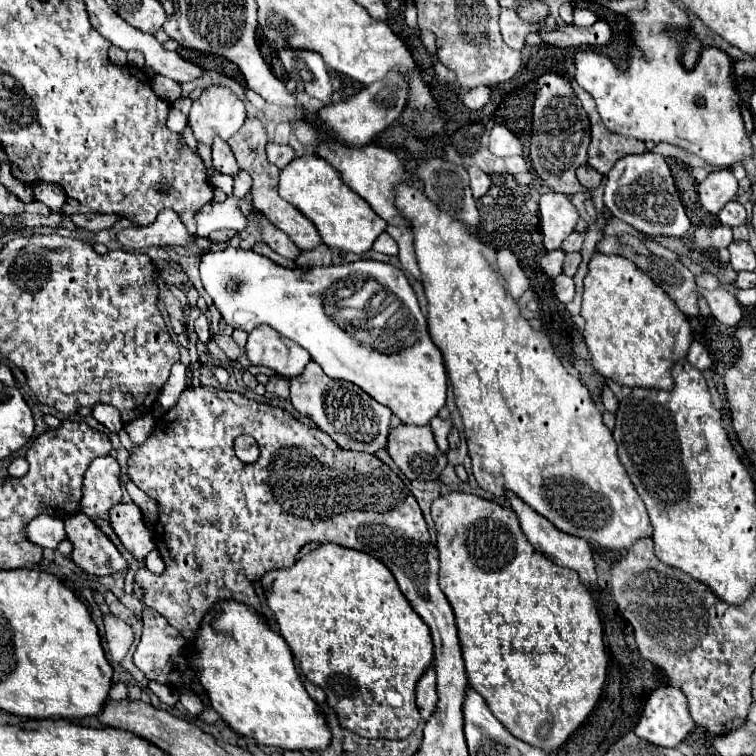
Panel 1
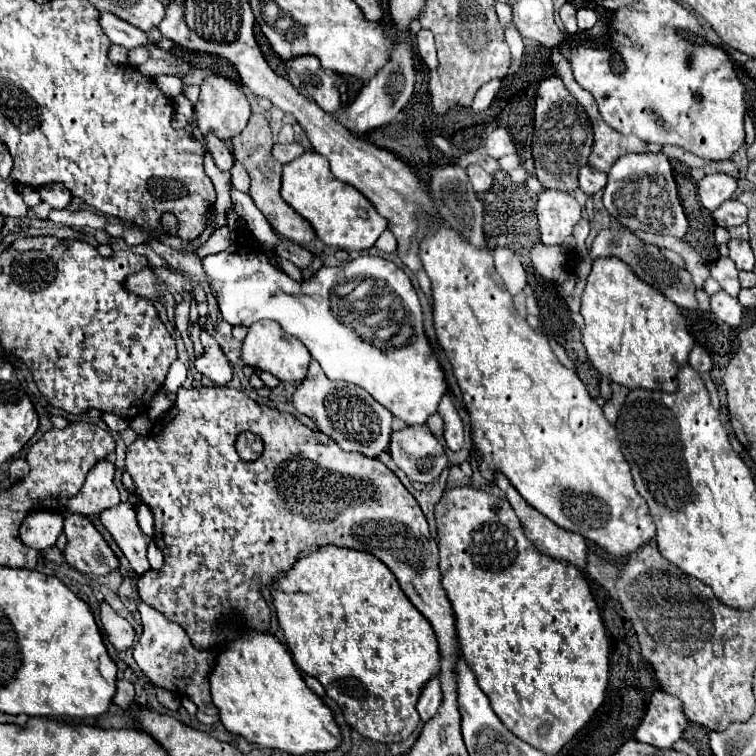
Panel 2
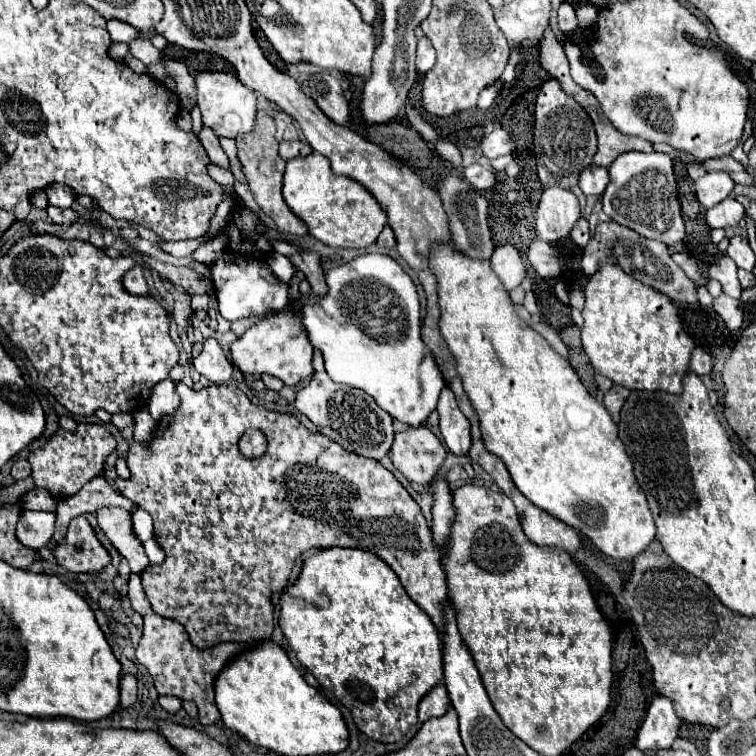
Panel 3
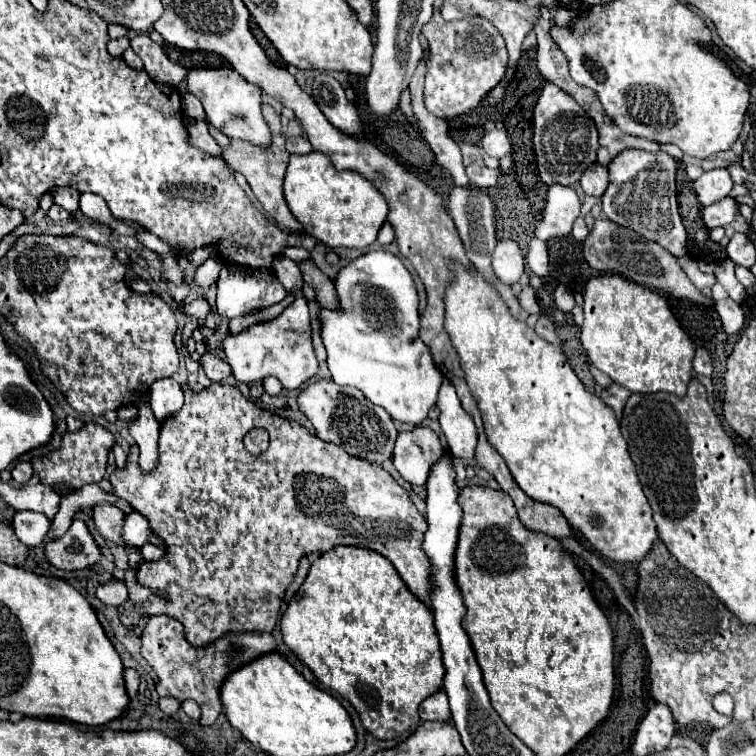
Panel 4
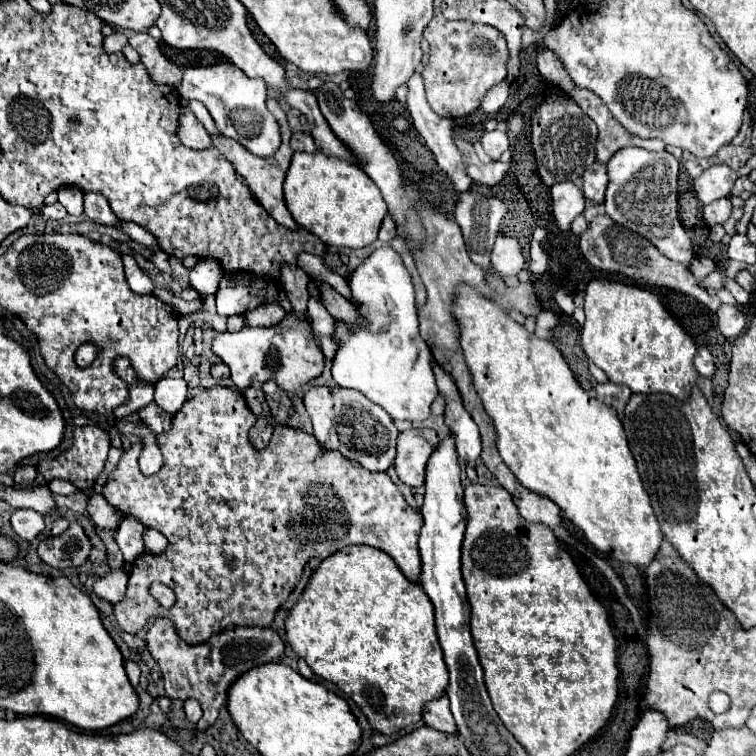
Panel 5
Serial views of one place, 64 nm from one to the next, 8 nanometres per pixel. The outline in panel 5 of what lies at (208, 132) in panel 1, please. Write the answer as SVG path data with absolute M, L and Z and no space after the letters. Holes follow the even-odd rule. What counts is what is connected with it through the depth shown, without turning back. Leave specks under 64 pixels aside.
M216 64L216 66L198 66L186 68L184 80L178 88L180 96L186 100L200 100L210 116L214 118L218 130L238 140L256 156L272 156L280 146L278 122L266 110L266 84L262 78L246 78L246 74L234 64Z

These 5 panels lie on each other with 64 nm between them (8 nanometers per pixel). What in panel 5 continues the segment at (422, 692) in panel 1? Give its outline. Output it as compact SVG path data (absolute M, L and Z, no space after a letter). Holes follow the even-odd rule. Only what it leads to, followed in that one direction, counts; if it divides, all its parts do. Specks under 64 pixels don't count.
M442 694L440 698L424 704L422 720L424 720L424 724L428 724L428 726L432 726L440 732L448 732L448 734L456 732L456 724L454 724L450 706L448 706L448 696L446 694Z

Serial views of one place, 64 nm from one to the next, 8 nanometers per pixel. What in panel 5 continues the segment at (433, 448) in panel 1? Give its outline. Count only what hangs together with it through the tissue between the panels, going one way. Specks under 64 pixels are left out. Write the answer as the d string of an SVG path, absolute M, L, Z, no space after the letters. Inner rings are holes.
M412 428L398 434L398 452L394 468L404 484L412 488L424 484L426 464L432 452L438 448L438 442L440 440L432 428Z

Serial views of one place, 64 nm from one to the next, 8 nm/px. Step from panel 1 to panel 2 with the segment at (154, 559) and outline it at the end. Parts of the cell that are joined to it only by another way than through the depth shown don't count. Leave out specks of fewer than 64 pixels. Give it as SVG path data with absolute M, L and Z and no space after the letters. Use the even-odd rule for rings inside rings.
M151 541L147 550L147 558L150 564L150 568L154 568L154 570L158 570L158 568L162 568L164 563L164 555L162 550L156 546L154 541Z

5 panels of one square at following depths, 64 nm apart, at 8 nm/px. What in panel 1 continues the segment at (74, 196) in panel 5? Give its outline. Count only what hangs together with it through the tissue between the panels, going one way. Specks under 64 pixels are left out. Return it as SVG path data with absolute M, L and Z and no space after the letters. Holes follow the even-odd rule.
M36 182L36 184L30 184L30 188L34 192L34 198L38 202L42 202L44 206L48 206L52 212L60 212L60 208L66 202L66 192L60 186L56 186L56 184Z

